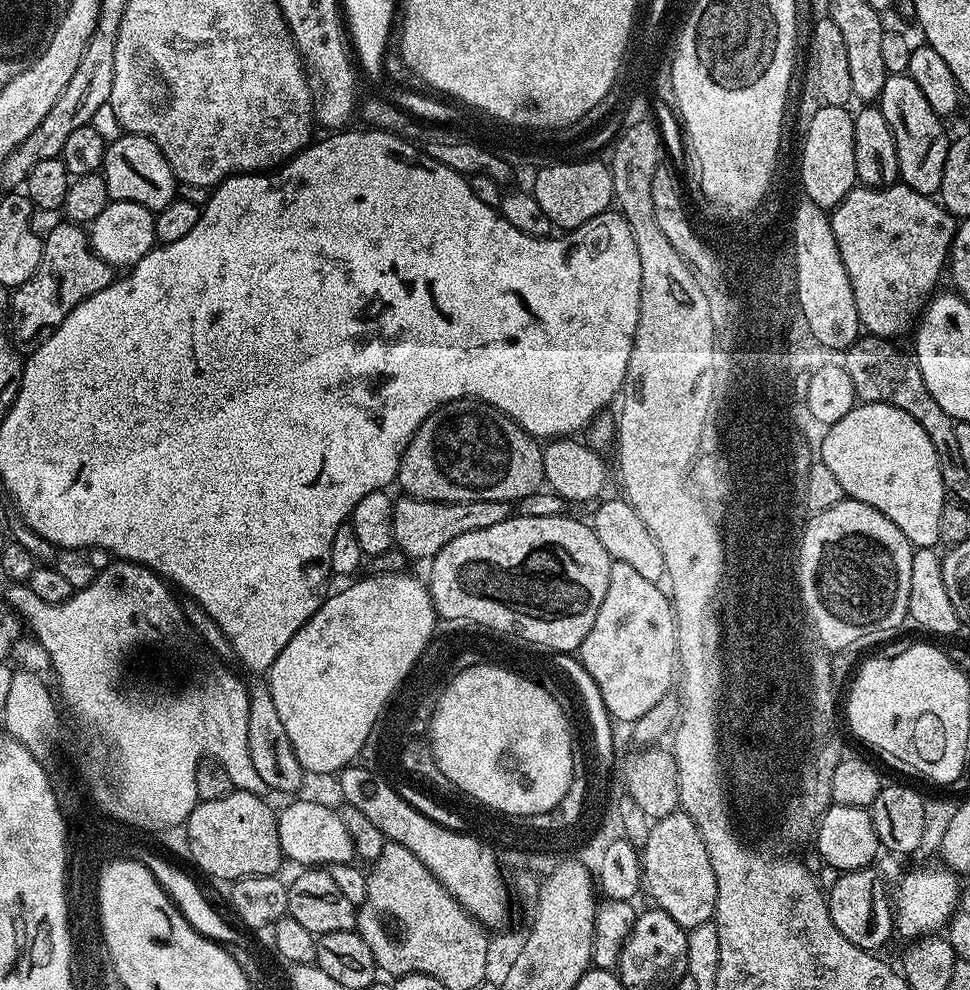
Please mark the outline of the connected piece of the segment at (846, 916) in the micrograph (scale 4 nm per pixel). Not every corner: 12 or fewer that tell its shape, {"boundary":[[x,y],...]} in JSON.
{"boundary":[[871,867],[841,872],[828,913],[854,946],[876,952],[894,908]]}

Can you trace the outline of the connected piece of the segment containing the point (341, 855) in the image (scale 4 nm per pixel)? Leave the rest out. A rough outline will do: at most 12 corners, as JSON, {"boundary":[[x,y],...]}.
{"boundary":[[309,798],[279,809],[285,861],[353,863],[339,811]]}

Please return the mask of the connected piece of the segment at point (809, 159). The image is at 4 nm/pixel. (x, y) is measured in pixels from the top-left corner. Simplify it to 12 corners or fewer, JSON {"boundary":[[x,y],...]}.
{"boundary":[[820,106],[800,144],[807,199],[831,210],[858,184],[853,113]]}

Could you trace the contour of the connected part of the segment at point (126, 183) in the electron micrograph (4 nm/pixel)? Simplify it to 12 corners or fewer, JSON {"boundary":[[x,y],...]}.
{"boundary":[[117,135],[102,175],[112,200],[159,210],[176,175],[148,136]]}

